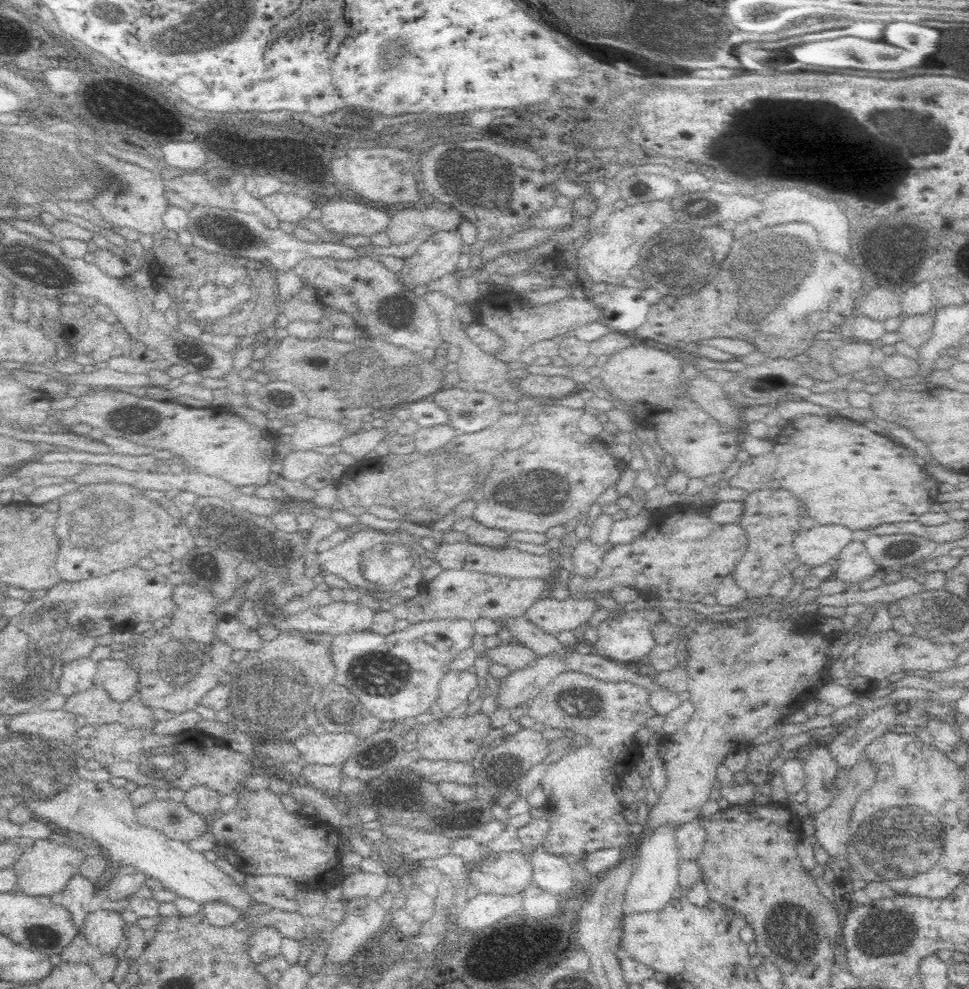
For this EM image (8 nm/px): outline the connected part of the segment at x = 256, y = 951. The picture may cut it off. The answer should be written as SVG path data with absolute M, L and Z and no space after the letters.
M271 926L256 927L246 942L250 960L257 965L266 958L274 958L280 952L282 939L279 932Z

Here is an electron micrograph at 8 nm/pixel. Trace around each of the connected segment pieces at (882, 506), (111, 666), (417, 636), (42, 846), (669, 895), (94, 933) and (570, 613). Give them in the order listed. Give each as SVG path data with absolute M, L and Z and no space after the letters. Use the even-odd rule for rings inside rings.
M798 416L794 420L782 423L779 434L774 437L774 452L771 461L774 464L773 478L777 486L786 489L800 502L805 516L812 516L818 524L840 524L850 530L870 530L878 524L890 522L918 521L926 514L933 503L937 503L938 484L933 476L914 464L910 452L902 446L896 446L892 440L870 432L862 424L846 418L830 416Z
M111 655L97 662L97 674L93 680L96 687L102 687L112 700L126 702L138 688L138 672L130 663Z
M463 618L424 620L386 635L370 629L352 634L346 632L346 636L336 636L332 642L332 660L336 666L333 681L358 696L362 706L382 722L416 717L426 712L430 702L438 698L438 682L444 676L438 674L438 670L448 672L452 658L460 650L470 648L476 636L479 635L474 624Z
M14 838L14 840L16 840L16 844L20 844L24 848L24 854L14 864L14 873L17 878L16 892L28 896L50 897L57 892L60 893L64 890L68 880L77 873L80 858L88 858L86 854L70 850L70 846L62 848L62 846L48 842L48 840L32 840L32 838ZM60 850L66 850L66 852L60 852Z
M664 824L656 828L642 845L637 853L638 865L630 879L630 886L625 892L625 900L634 912L656 912L664 908L680 891L679 888L679 862L675 841L675 830L671 824Z
M93 907L81 926L81 934L90 946L100 949L100 952L114 953L126 928L120 912Z
M547 594L534 602L523 616L542 631L556 635L565 630L579 630L580 624L598 609L594 599L570 596L559 600Z

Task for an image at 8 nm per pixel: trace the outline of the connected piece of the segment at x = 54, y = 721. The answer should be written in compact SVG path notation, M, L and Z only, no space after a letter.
M64 704L57 710L32 709L11 716L8 720L8 729L12 736L26 733L28 736L40 735L48 739L62 741L63 743L74 736L74 714L64 710Z

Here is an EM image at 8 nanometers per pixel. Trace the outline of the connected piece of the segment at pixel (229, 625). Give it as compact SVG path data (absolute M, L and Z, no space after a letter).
M222 616L222 619L216 621L214 636L233 650L247 650L256 654L263 647L262 638L256 634L256 630L246 628L243 623L238 624L234 618L228 616Z

